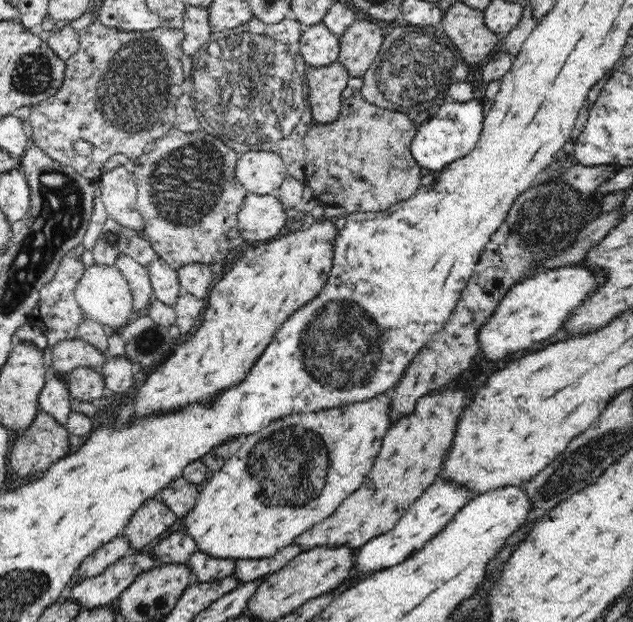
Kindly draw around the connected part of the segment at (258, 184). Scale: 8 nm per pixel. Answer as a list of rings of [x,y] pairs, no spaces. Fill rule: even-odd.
[[[248,151],[240,154],[237,162],[236,178],[248,193],[275,194],[287,176],[278,153]]]

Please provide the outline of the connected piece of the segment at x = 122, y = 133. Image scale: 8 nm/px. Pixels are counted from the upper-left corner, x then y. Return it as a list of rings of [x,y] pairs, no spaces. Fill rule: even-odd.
[[[98,20],[94,21],[94,23],[91,26],[88,26],[85,30],[80,31],[80,50],[65,61],[66,71],[63,85],[59,88],[59,91],[56,91],[54,96],[46,99],[43,103],[30,106],[31,113],[29,123],[32,125],[32,132],[34,133],[32,134],[31,140],[32,146],[38,147],[40,151],[44,152],[44,154],[52,158],[52,160],[74,168],[78,174],[95,183],[100,180],[101,175],[106,170],[106,162],[110,160],[111,156],[124,155],[128,160],[129,166],[131,166],[135,160],[138,160],[138,158],[144,154],[147,145],[162,138],[171,127],[175,126],[175,108],[177,107],[179,96],[183,93],[180,86],[184,84],[182,59],[185,55],[183,54],[182,42],[184,42],[185,35],[183,29],[168,29],[164,27],[146,32],[117,31],[116,29],[104,27]],[[80,140],[90,143],[90,154],[88,154],[88,156],[82,156],[77,150],[75,150],[75,143],[80,142]]]

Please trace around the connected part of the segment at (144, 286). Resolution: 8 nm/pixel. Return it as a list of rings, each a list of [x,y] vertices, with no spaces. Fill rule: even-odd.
[[[122,254],[116,259],[115,268],[128,281],[133,296],[132,310],[140,314],[152,300],[155,300],[148,267],[142,267],[131,256]]]

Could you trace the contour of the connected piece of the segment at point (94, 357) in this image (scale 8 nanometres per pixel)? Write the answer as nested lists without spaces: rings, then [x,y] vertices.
[[[80,338],[56,342],[52,347],[52,356],[53,368],[60,374],[84,366],[99,370],[107,359],[107,354]]]

